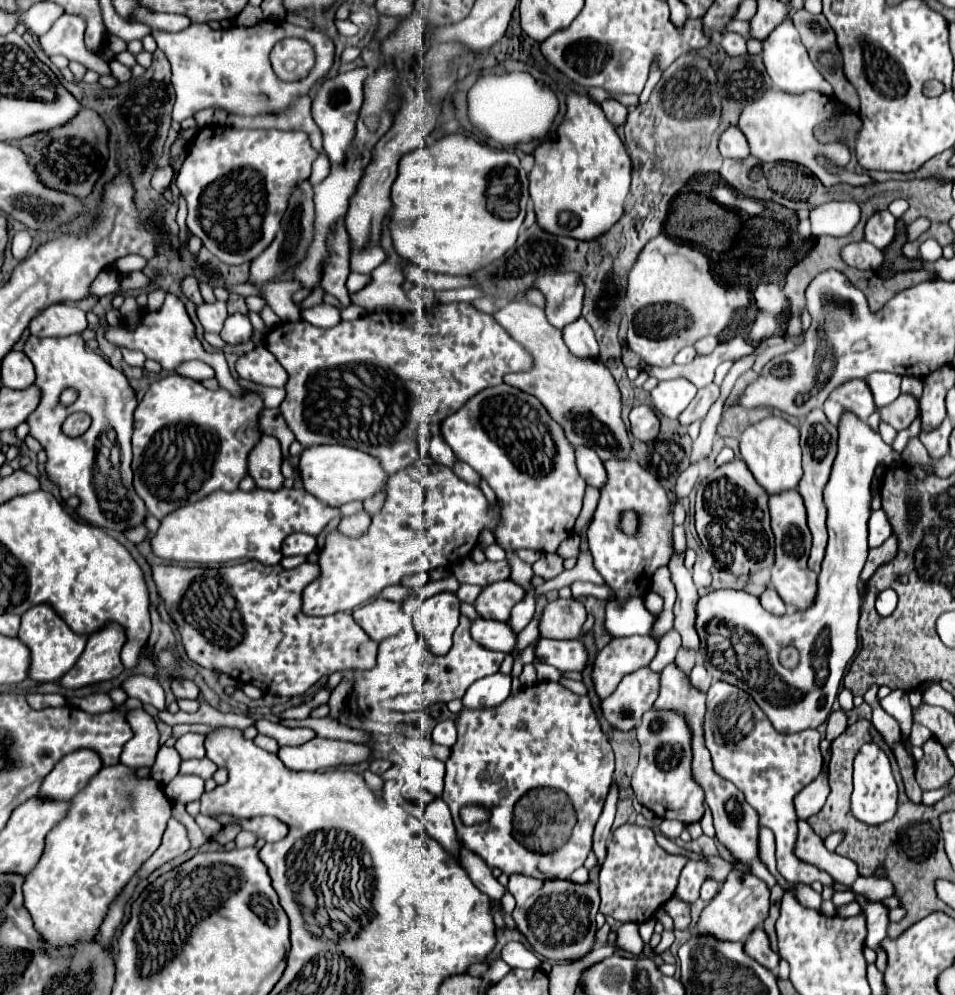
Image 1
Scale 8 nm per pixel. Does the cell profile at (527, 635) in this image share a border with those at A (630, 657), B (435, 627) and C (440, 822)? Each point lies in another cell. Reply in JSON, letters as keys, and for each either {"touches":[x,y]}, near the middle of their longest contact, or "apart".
{"A":"apart","B":"apart","C":"apart"}

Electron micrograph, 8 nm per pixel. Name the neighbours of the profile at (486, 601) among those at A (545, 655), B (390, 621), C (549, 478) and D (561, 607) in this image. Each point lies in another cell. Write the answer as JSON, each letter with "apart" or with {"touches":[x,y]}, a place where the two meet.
{"A":"apart","B":"apart","C":"apart","D":"apart"}

